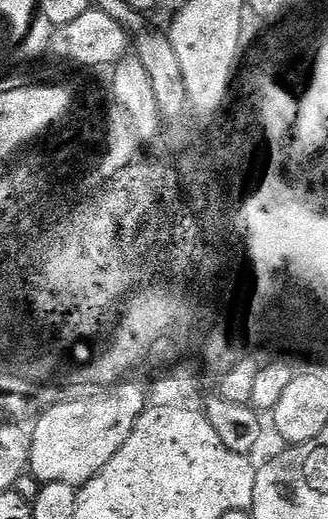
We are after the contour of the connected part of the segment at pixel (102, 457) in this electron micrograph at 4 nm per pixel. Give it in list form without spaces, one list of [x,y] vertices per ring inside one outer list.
[[[124,381],[100,390],[88,399],[72,397],[63,404],[53,405],[34,420],[31,431],[31,466],[29,473],[40,484],[65,481],[75,488],[91,478],[129,441],[137,417],[149,405],[149,391],[139,383]]]

